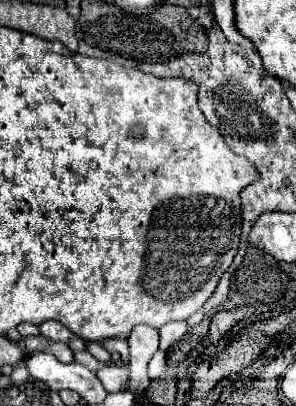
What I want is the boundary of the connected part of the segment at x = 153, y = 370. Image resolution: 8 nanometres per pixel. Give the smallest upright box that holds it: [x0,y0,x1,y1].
[148,350,166,378]

